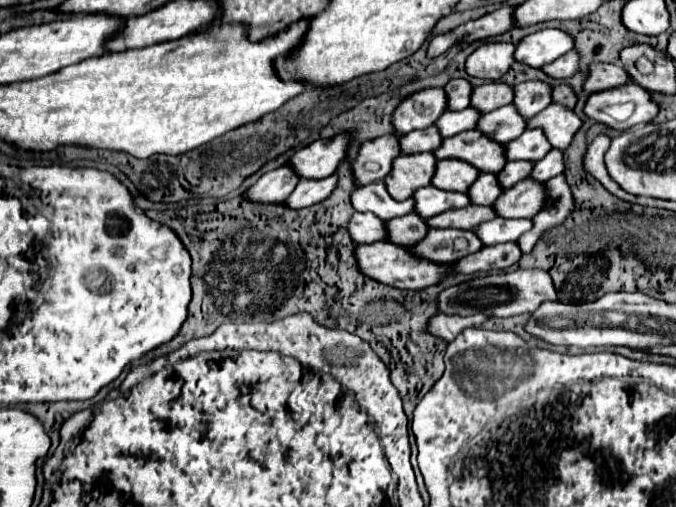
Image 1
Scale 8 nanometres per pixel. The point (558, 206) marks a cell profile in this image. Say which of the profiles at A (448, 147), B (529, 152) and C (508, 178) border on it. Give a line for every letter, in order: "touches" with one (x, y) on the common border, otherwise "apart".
A: apart
B: apart
C: apart

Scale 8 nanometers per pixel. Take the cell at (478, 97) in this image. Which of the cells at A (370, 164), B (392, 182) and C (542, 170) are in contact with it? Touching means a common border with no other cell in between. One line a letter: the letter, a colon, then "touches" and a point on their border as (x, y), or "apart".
A: apart
B: apart
C: apart

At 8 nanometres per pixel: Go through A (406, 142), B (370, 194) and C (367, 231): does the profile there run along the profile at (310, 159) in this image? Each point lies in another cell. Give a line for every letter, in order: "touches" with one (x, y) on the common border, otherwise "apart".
A: apart
B: apart
C: apart

